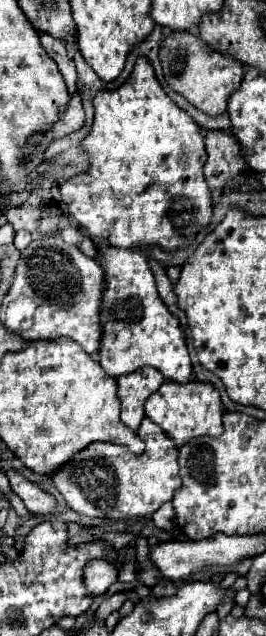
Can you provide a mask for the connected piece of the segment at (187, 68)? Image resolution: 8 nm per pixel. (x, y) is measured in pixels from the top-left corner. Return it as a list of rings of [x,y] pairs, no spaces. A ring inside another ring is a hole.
[[[172,32],[168,38],[162,40],[160,46],[160,64],[164,70],[166,84],[180,96],[184,96],[192,106],[202,110],[208,116],[220,116],[226,112],[228,98],[244,78],[244,66],[234,58],[212,52],[198,36],[190,32]],[[194,54],[194,56],[190,56]],[[188,56],[188,58],[186,58]]]

